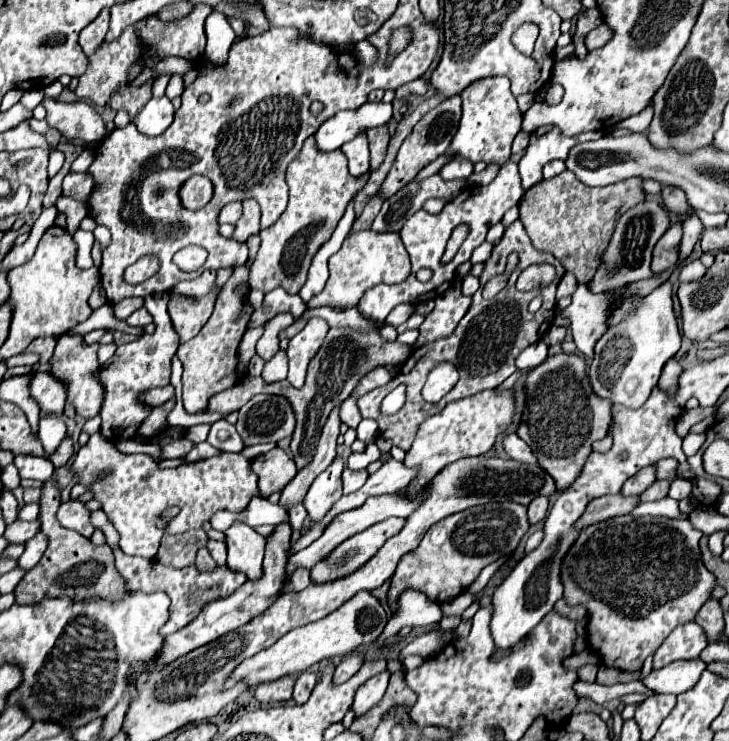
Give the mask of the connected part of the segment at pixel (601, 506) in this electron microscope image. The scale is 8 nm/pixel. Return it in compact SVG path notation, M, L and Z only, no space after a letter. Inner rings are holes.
M603 495L593 499L585 513L579 517L575 523L575 529L585 529L593 523L617 517L617 515L627 515L631 509L637 505L637 497L623 497L623 495Z

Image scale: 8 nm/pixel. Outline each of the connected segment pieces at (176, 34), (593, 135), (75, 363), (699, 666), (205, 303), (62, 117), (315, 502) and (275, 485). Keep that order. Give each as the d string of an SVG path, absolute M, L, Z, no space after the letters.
M197 3L191 13L187 13L185 17L181 19L173 19L173 21L161 21L157 19L157 15L151 15L143 21L137 23L137 39L139 39L139 45L143 49L155 49L157 53L157 59L165 59L169 55L177 55L177 57L185 57L189 61L199 61L201 55L203 55L203 25L205 25L205 19L207 15L211 13L211 7L209 5L203 5L203 3Z
M543 125L535 129L529 137L525 155L519 161L523 189L529 189L535 183L539 183L543 165L553 159L565 159L573 143L581 143L587 139L599 139L599 137L603 137L603 131L585 131L575 137L567 137L567 135L561 135L561 129L557 125Z
M75 333L75 335L61 335L57 339L57 347L53 351L53 357L49 359L51 369L49 373L55 375L55 379L59 379L65 387L67 387L67 401L75 407L75 413L83 419L91 419L95 415L99 415L103 399L105 399L105 387L101 383L99 371L101 371L101 363L97 359L97 351L99 351L99 343L85 343L85 337Z
M703 659L673 661L659 671L651 671L643 679L643 683L657 693L679 695L679 693L691 689L705 669L707 669L707 663Z
M217 291L207 297L197 297L195 305L191 305L189 301L169 301L169 317L181 341L189 341L207 323L215 299Z
M47 99L45 103L49 127L55 127L63 133L65 139L73 141L101 141L105 137L105 123L97 110L89 103L67 103L59 99Z
M335 459L311 483L303 499L303 507L307 509L311 523L321 523L321 519L325 519L325 515L331 511L337 499L341 499L341 471L343 471L343 461Z
M275 447L273 451L255 457L251 461L251 471L259 479L257 481L259 493L263 497L269 497L271 493L281 491L297 475L297 467L293 459L281 447Z

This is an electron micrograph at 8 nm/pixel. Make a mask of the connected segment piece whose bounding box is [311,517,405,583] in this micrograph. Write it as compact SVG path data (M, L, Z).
M393 517L393 519L387 519L383 523L377 523L369 529L353 535L351 539L341 543L333 551L333 555L329 555L329 559L317 563L311 569L313 581L325 583L325 581L333 581L333 579L353 573L357 567L365 565L381 549L381 545L387 539L397 535L403 525L405 525L405 519Z

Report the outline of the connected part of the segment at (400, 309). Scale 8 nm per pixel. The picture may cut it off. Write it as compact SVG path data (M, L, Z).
M413 304L398 305L387 316L385 322L397 328L399 325L403 324L414 311L415 305Z

